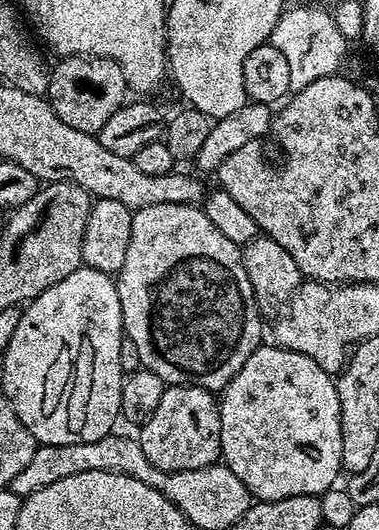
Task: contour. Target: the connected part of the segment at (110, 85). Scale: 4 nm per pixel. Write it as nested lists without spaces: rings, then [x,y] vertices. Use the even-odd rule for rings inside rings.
[[[67,55],[57,60],[58,64],[49,72],[50,83],[46,86],[45,98],[50,108],[64,121],[64,125],[72,125],[72,129],[80,129],[80,133],[97,136],[100,129],[104,129],[104,121],[116,113],[128,99],[126,78],[116,61],[106,55]]]

